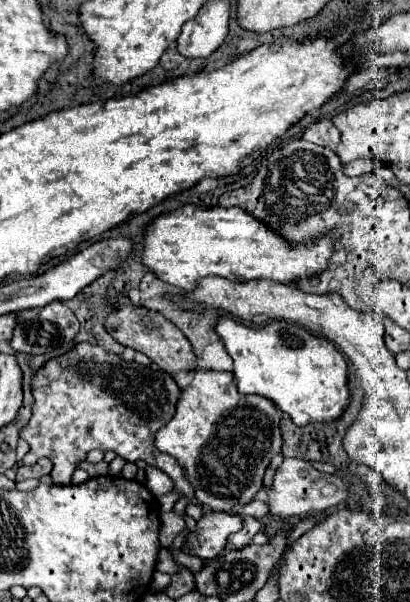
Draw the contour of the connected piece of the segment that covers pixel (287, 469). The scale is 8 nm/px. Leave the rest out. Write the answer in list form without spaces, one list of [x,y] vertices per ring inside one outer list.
[[[285,458],[273,476],[273,484],[271,486],[263,484],[261,490],[267,494],[269,512],[275,516],[281,516],[281,518],[287,518],[287,516],[303,518],[313,512],[323,512],[331,506],[345,502],[345,498],[349,494],[347,484],[341,478],[337,478],[333,474],[323,474],[323,472],[315,470],[307,460],[301,460],[301,458]]]

